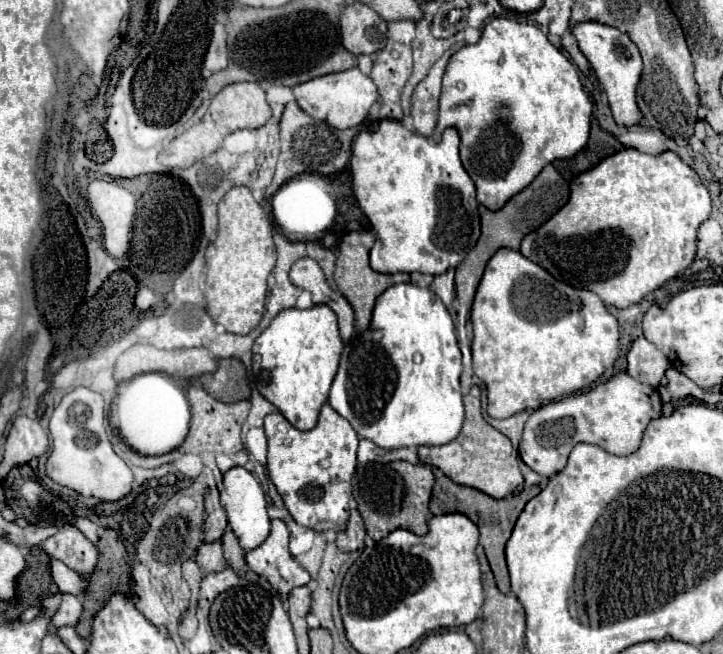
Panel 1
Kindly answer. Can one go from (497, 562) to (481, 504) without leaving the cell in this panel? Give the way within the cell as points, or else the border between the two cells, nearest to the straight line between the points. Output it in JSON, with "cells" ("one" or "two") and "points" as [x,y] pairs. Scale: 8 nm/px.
{"cells":"one","points":[[493,533]]}

